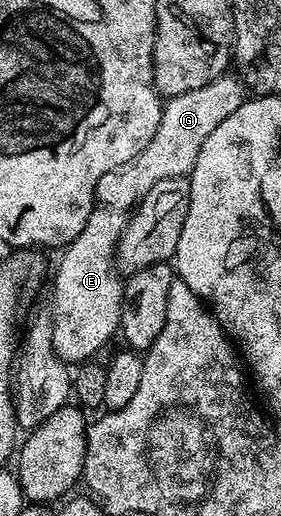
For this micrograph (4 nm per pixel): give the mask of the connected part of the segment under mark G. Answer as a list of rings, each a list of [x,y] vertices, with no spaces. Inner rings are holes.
[[[235,74],[219,75],[210,85],[202,85],[200,89],[190,89],[190,93],[173,95],[163,104],[158,129],[154,129],[154,137],[126,165],[118,165],[118,169],[110,169],[105,173],[102,181],[96,186],[96,199],[105,207],[112,207],[116,211],[131,212],[140,204],[166,177],[184,177],[194,169],[194,161],[198,161],[198,153],[202,153],[202,144],[206,137],[234,113],[246,98],[246,88]]]

